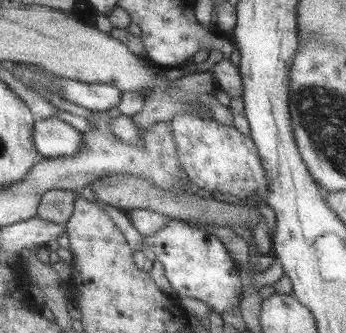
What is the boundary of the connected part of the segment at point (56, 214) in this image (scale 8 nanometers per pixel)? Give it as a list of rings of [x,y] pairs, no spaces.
[[[51,189],[41,196],[36,216],[53,222],[66,224],[74,210],[78,191]]]

